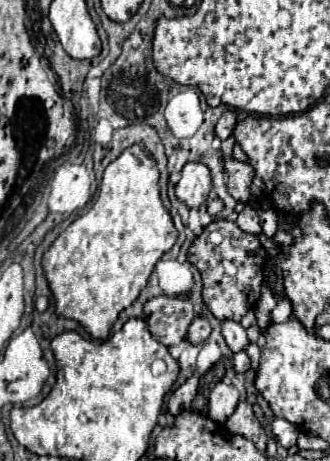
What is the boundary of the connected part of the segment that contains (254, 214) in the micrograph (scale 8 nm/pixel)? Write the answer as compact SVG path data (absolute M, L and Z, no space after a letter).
M245 206L239 216L237 216L237 226L243 230L243 232L249 232L249 234L255 234L259 236L263 230L261 230L261 224L259 224L259 212L251 206Z

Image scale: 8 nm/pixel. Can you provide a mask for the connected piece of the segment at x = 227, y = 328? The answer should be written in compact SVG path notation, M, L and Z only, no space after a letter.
M223 320L223 338L233 352L245 350L245 346L249 344L247 330L235 320Z

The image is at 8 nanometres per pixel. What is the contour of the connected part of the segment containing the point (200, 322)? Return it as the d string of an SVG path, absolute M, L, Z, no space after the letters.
M195 316L193 322L191 322L191 326L189 326L189 330L187 330L187 340L191 344L201 344L201 342L207 340L209 332L211 332L209 320L205 316Z

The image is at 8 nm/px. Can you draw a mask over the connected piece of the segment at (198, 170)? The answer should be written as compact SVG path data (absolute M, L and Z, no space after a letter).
M187 162L181 170L181 180L175 186L175 194L187 208L199 208L211 190L209 168L201 162Z

